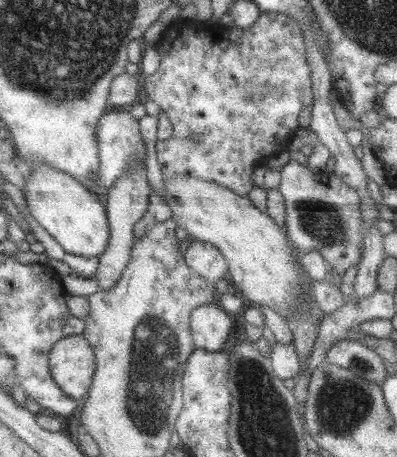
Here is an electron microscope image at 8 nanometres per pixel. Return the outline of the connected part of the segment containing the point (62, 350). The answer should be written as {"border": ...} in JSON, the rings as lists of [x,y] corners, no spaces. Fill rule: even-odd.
{"border":[[[83,334],[62,339],[50,360],[54,378],[74,400],[89,394],[97,372],[97,357]]]}

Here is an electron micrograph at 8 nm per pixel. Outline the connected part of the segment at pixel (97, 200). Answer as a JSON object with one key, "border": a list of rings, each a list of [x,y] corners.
{"border":[[[53,165],[39,166],[28,180],[27,190],[24,191],[28,208],[67,252],[88,259],[99,257],[106,251],[112,230],[108,210],[100,196],[90,193],[74,176],[53,168]]]}

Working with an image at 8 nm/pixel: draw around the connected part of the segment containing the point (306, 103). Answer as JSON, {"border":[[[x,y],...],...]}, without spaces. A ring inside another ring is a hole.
{"border":[[[263,12],[258,20],[248,28],[231,27],[228,28],[216,21],[199,21],[194,18],[186,22],[178,22],[178,38],[172,38],[168,42],[164,42],[158,46],[160,52],[160,66],[156,73],[144,77],[146,92],[148,92],[149,100],[158,104],[166,113],[173,126],[173,135],[166,141],[158,142],[156,151],[158,151],[158,161],[161,165],[163,179],[171,180],[175,176],[192,176],[199,180],[208,180],[218,184],[222,188],[228,188],[230,191],[239,196],[247,197],[247,195],[255,188],[253,173],[258,166],[266,164],[266,160],[282,153],[292,142],[296,128],[300,122],[298,114],[302,110],[312,110],[314,104],[314,91],[312,90],[312,71],[310,71],[310,63],[306,57],[306,43],[304,43],[304,33],[302,27],[292,16],[284,13]],[[196,134],[199,140],[194,140],[190,136]]]}

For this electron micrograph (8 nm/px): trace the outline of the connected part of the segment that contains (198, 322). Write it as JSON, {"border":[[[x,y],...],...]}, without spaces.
{"border":[[[218,303],[200,306],[191,313],[190,332],[194,344],[208,352],[220,352],[232,332],[233,316]]]}

